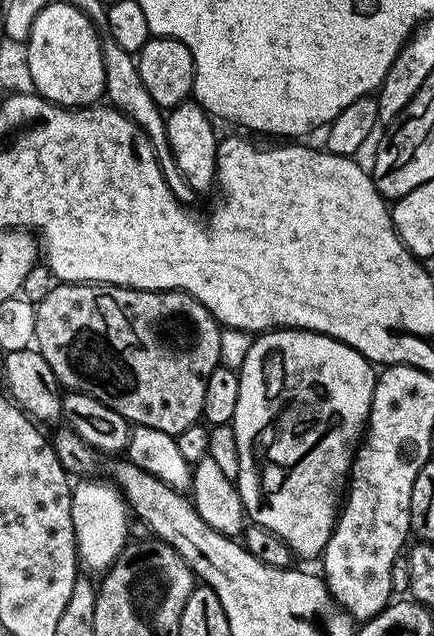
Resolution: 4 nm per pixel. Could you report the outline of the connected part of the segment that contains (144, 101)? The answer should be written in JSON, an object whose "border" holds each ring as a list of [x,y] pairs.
{"border":[[[110,35],[104,36],[101,44],[103,46],[103,70],[105,71],[103,88],[106,100],[111,108],[121,111],[121,115],[125,115],[133,123],[137,123],[137,127],[141,127],[141,131],[145,131],[145,135],[157,155],[161,175],[165,175],[165,183],[169,183],[169,191],[173,191],[173,195],[182,205],[194,206],[197,194],[189,187],[189,183],[185,183],[181,171],[177,171],[177,163],[173,159],[173,151],[169,147],[165,111],[157,103],[153,103],[153,95],[149,95],[145,83],[141,83],[141,75],[135,66],[136,58],[132,54],[126,53],[117,43],[117,39],[113,39]]]}

